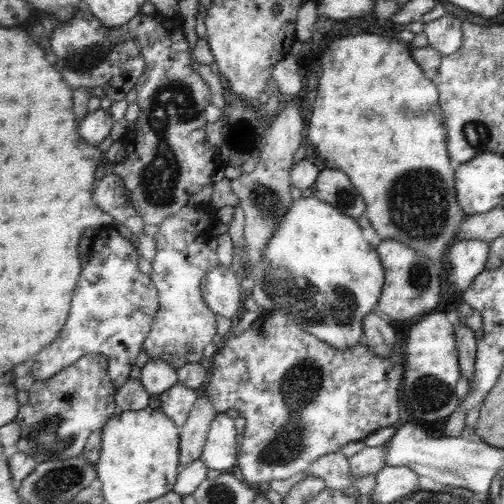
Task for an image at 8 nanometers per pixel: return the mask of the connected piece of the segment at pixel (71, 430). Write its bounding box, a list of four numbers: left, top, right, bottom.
[16,353,119,463]

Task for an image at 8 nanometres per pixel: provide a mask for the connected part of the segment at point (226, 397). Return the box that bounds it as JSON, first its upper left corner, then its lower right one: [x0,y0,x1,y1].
[200,310,405,488]

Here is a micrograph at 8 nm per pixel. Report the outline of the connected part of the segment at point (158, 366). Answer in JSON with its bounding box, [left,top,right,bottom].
[140,358,180,395]

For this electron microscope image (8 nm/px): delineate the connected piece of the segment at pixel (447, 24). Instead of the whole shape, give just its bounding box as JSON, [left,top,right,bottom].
[424,13,462,55]

